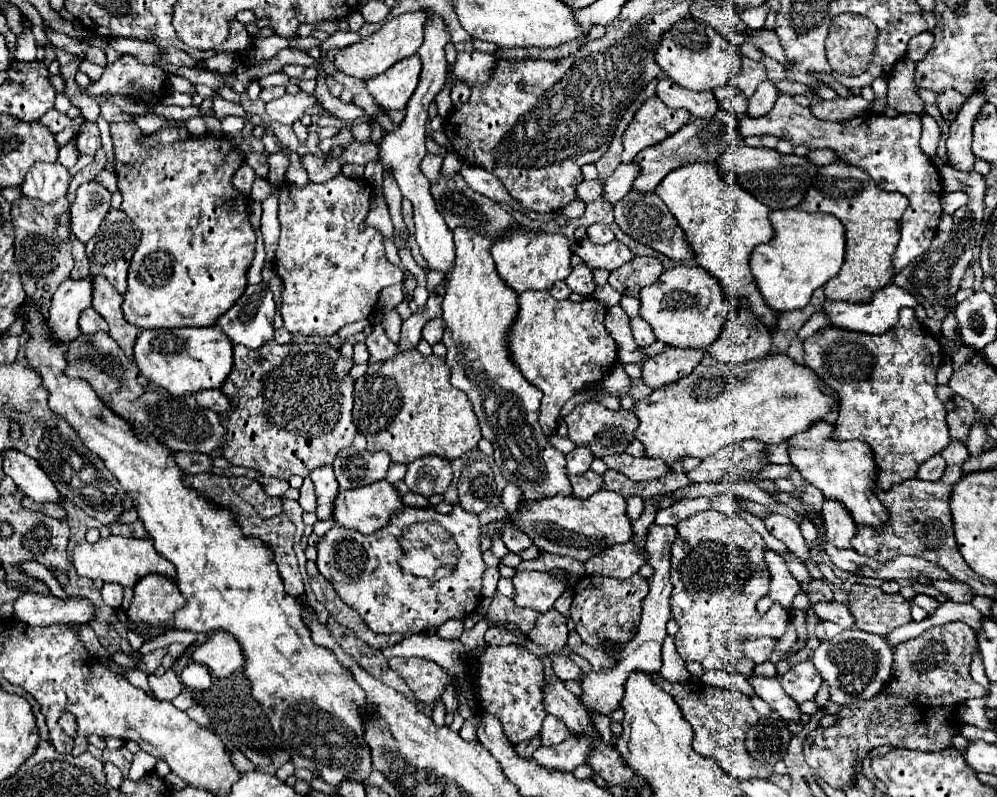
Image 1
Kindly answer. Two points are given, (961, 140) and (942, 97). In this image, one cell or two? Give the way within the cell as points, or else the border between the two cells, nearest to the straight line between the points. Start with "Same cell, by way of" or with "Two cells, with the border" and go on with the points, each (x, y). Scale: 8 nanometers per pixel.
Two cells, with the border (950, 126), (956, 120), (956, 115), (959, 113), (960, 107), (963, 106), (963, 104), (968, 100), (968, 97)

